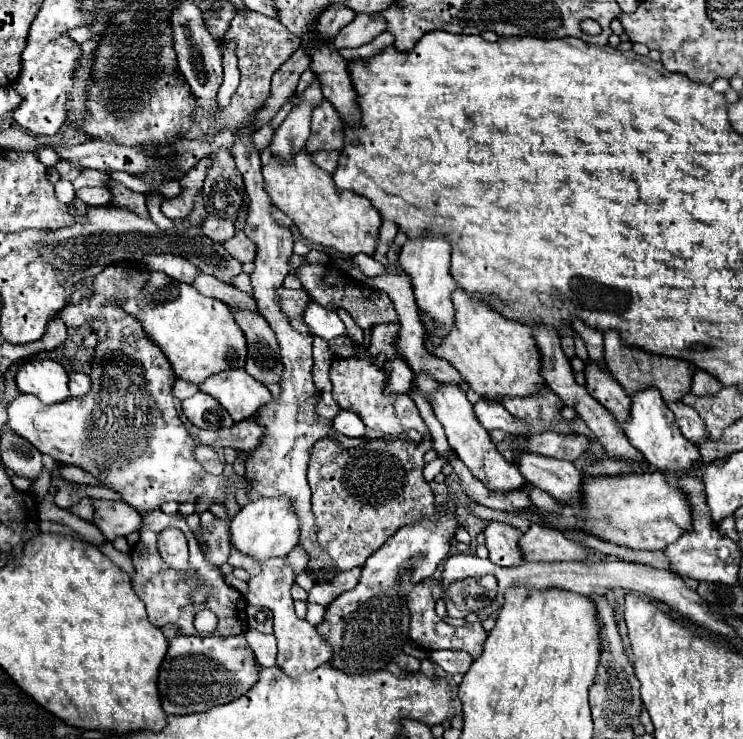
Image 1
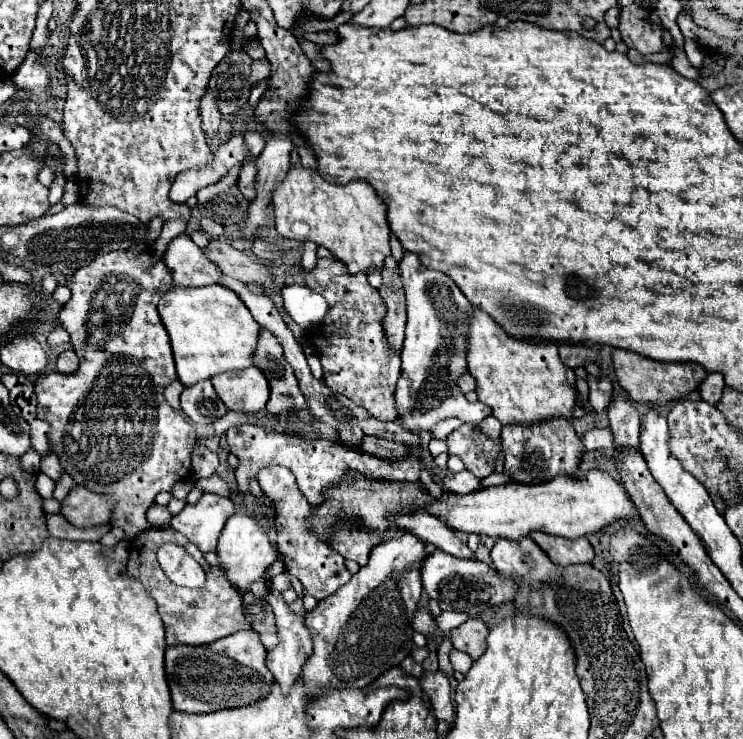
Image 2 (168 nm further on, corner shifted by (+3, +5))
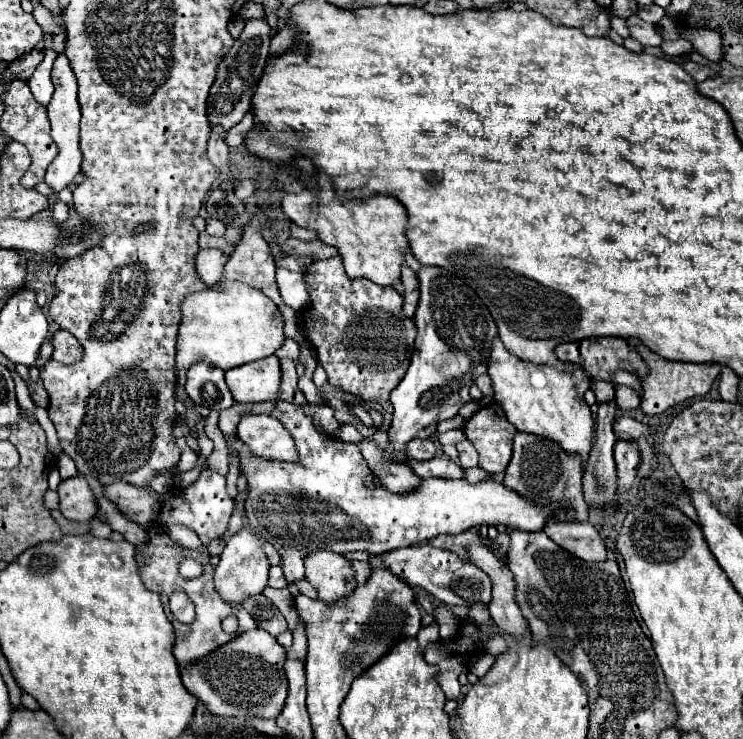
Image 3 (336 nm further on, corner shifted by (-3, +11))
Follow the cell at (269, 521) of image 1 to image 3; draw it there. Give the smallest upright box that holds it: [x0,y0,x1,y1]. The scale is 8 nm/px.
[214,528,270,604]

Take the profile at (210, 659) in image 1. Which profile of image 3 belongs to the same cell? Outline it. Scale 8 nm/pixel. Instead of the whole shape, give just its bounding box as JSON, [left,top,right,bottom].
[180,628,288,718]

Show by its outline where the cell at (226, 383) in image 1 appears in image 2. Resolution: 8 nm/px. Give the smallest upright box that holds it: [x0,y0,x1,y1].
[212,366,268,412]

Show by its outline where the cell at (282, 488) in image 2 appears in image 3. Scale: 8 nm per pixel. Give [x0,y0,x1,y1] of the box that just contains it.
[304,550,356,602]

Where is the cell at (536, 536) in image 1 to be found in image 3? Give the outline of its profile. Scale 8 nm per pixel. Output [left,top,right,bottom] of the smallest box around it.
[544,522,606,562]

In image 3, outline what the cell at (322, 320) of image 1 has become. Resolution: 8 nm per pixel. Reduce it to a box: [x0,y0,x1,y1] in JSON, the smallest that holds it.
[276,268,310,312]

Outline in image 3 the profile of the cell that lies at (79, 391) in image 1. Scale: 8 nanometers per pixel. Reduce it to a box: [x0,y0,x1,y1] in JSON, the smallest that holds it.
[52,330,82,364]

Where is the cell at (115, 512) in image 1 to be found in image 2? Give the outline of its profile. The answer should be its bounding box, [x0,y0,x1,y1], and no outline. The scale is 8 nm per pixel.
[60,486,112,528]

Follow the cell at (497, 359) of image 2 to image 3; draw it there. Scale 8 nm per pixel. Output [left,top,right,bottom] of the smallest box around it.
[488,336,594,462]

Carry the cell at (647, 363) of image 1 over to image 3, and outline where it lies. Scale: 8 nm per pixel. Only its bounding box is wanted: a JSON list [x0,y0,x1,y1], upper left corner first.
[636,344,720,414]

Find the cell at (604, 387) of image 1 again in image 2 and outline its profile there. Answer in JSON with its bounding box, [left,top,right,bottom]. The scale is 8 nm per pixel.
[608,396,640,448]

